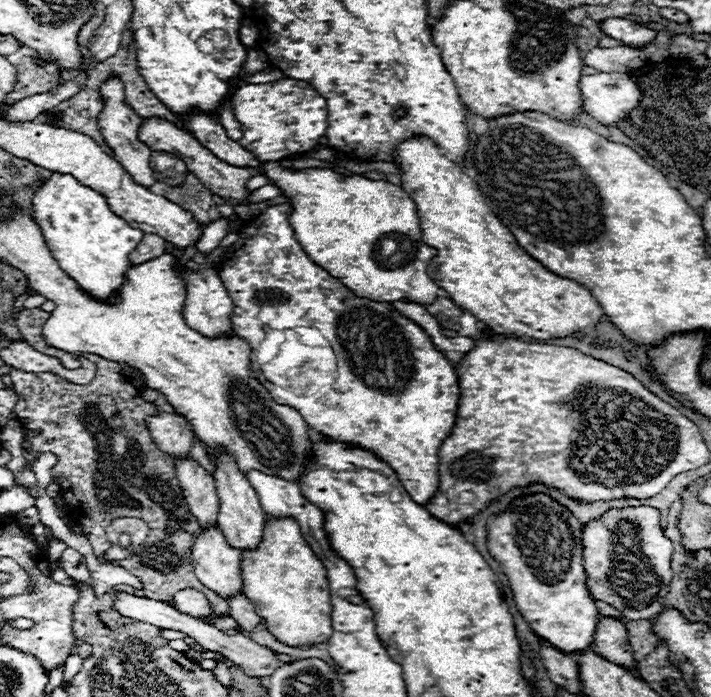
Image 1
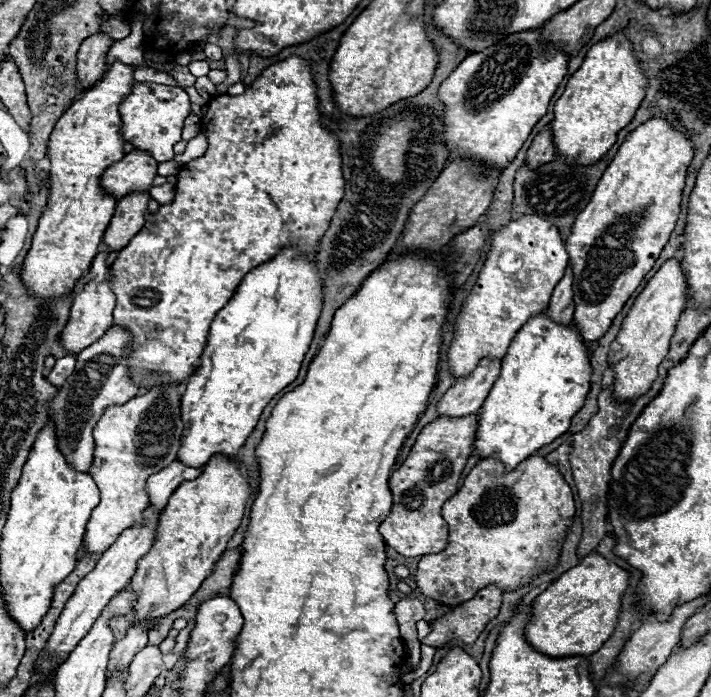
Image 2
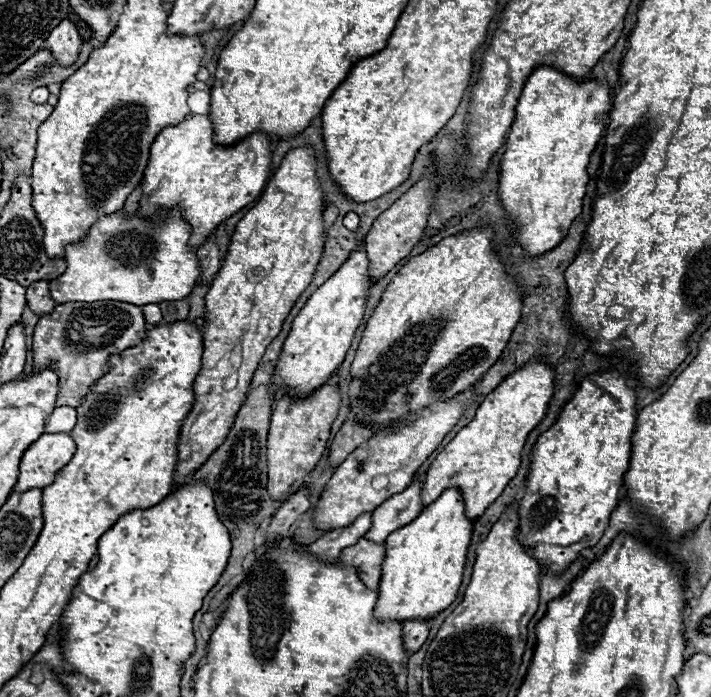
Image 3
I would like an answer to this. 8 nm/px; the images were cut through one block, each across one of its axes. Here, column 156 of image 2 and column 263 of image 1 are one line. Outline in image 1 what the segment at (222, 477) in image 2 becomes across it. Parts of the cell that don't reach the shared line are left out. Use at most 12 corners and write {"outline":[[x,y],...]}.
{"outline":[[292,518],[242,552],[242,588],[288,646],[332,636],[326,568]]}

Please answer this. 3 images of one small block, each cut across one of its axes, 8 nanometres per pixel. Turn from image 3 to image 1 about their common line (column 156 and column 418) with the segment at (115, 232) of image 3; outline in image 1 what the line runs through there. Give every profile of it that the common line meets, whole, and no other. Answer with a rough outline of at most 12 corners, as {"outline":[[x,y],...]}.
{"outline":[[214,114],[184,124],[262,166],[304,252],[374,302],[432,304],[416,204],[400,186],[254,160]]}

